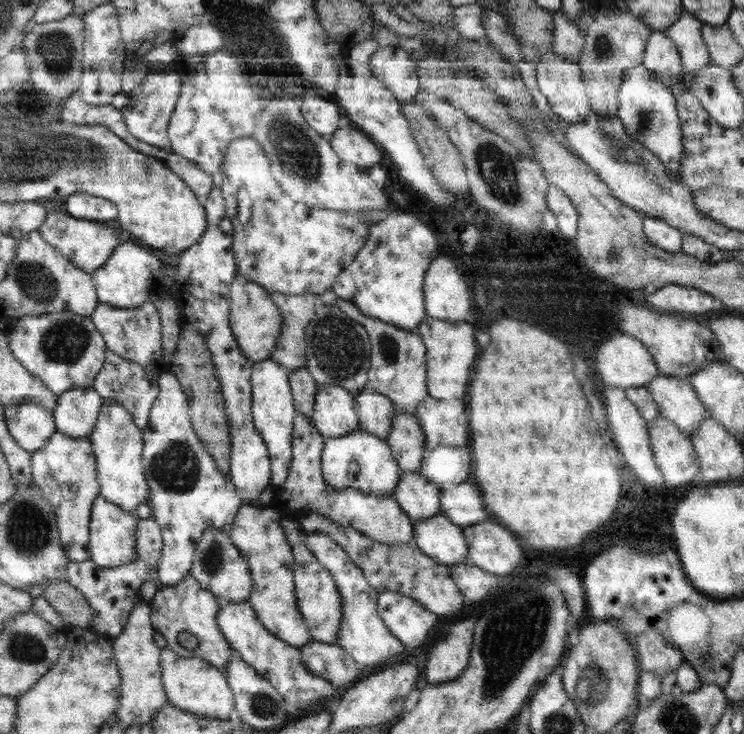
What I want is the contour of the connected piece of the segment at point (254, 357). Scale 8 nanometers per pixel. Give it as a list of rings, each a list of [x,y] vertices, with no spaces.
[[[238,274],[231,282],[229,299],[230,330],[234,333],[242,354],[252,362],[270,359],[281,335],[283,322],[283,316],[271,299],[270,292]]]

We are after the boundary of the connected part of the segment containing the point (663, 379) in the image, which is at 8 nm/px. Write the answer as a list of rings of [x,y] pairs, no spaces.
[[[659,374],[646,389],[659,406],[659,416],[671,420],[688,437],[707,416],[705,406],[688,380]]]

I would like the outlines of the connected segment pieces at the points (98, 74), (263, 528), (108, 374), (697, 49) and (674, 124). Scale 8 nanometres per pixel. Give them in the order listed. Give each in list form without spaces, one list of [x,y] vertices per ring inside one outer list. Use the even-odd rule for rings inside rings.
[[[108,2],[85,12],[82,17],[85,42],[81,61],[83,72],[78,91],[81,94],[82,102],[88,106],[111,105],[114,95],[122,92],[120,78],[128,52],[120,36],[119,16],[116,7],[112,2]]]
[[[242,504],[225,532],[250,569],[252,587],[247,602],[254,609],[259,621],[270,634],[277,636],[286,644],[301,647],[313,638],[304,624],[294,596],[294,557],[282,526],[278,526],[281,518],[281,512],[272,506]]]
[[[107,348],[105,350],[105,359],[102,368],[96,375],[92,388],[104,400],[119,400],[120,404],[130,413],[136,426],[143,429],[149,424],[150,411],[158,396],[158,379],[158,372],[147,371],[137,362],[122,358],[119,354]]]
[[[683,9],[678,20],[663,31],[666,38],[670,38],[678,48],[678,53],[682,58],[682,67],[686,73],[686,84],[690,84],[694,73],[706,67],[710,62],[707,47],[702,40],[702,25],[701,20]]]
[[[643,65],[626,70],[618,93],[617,116],[622,121],[625,134],[641,142],[655,154],[671,176],[679,176],[679,158],[682,156],[681,122],[676,110],[675,96]]]

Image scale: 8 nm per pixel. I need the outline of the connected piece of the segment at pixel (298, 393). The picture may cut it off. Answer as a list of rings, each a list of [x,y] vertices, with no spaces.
[[[306,366],[289,373],[289,383],[294,399],[294,408],[304,416],[313,416],[317,382],[312,378]]]

